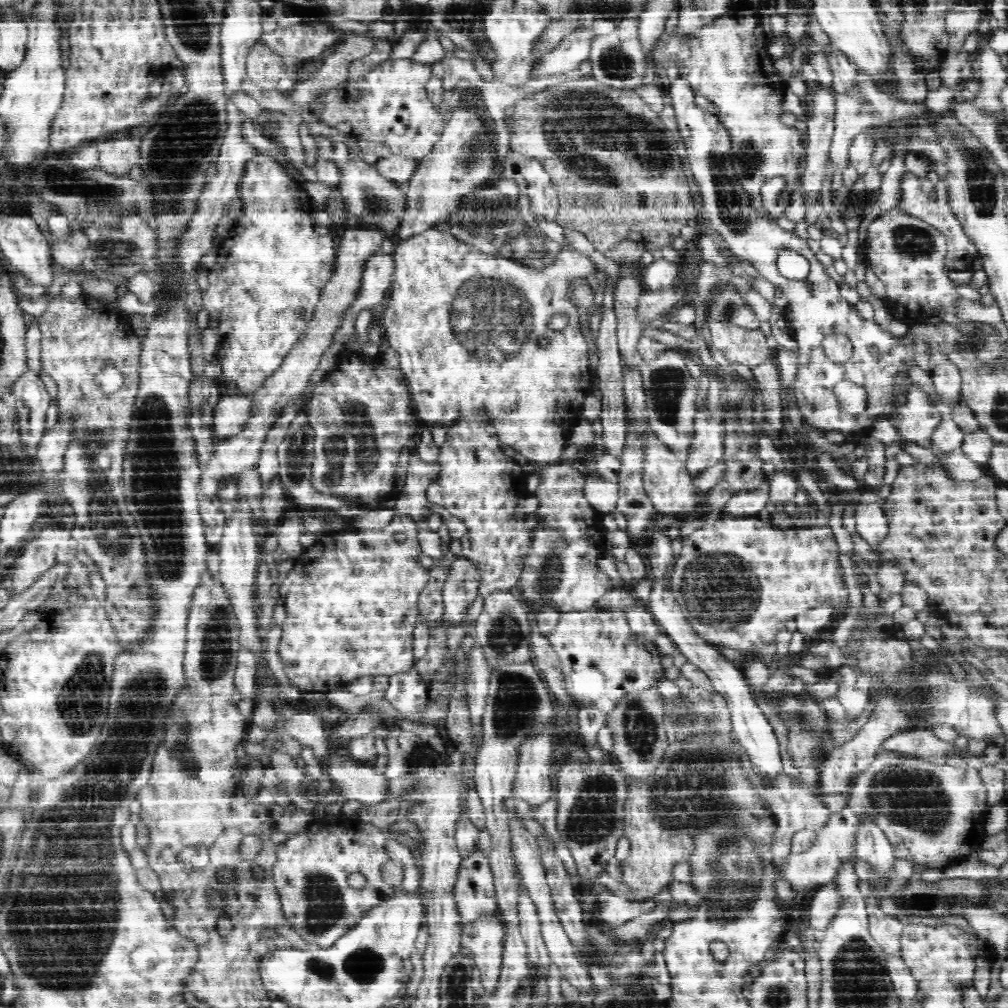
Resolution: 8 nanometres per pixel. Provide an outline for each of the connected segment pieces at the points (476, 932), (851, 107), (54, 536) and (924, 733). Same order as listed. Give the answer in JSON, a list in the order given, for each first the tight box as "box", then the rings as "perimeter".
[{"box":[462,918,504,997],"perimeter":[[[499,918],[478,919],[471,923],[465,923],[462,927],[462,946],[468,949],[474,958],[476,966],[480,970],[482,988],[487,997],[498,988],[500,972],[502,972],[502,940],[504,930]]]},{"box":[828,64,930,172],"perimeter":[[[856,64],[855,82],[850,88],[846,88],[846,92],[836,97],[836,116],[835,131],[831,140],[828,158],[830,158],[833,166],[842,172],[850,166],[850,151],[852,141],[860,132],[866,132],[872,126],[883,126],[894,119],[920,118],[930,117],[928,106],[924,102],[908,102],[902,98],[888,97],[879,92],[876,87],[875,76],[868,73],[868,70],[862,70]]]},{"box":[14,526,76,594],"perimeter":[[[48,526],[34,538],[30,544],[24,546],[24,554],[18,562],[18,570],[14,574],[14,590],[16,594],[34,580],[34,576],[42,574],[50,564],[62,562],[76,554],[76,540],[72,538],[70,528],[56,528]]]},{"box":[883,728,966,763],"perimeter":[[[908,728],[888,737],[883,743],[885,751],[902,754],[914,754],[924,759],[934,758],[933,762],[945,763],[945,753],[964,754],[966,749],[957,750],[952,744],[942,742],[930,728]]]}]

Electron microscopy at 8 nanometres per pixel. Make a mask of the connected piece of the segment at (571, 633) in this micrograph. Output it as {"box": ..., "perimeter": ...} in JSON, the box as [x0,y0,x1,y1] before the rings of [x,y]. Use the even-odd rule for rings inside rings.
{"box":[547,606,664,713],"perimeter":[[[597,606],[586,610],[574,610],[574,612],[560,612],[558,624],[553,633],[547,636],[560,657],[568,692],[576,697],[578,703],[595,704],[606,713],[612,710],[614,704],[626,692],[646,690],[652,686],[658,686],[658,682],[664,680],[662,656],[658,648],[654,646],[660,642],[651,641],[630,628],[626,612],[628,610],[624,608],[621,610],[620,608],[599,608]]]}

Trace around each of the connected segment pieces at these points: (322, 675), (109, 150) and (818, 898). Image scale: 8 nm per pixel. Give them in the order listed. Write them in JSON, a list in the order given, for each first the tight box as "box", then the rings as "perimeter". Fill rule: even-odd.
[{"box":[276,516,432,692],"perimeter":[[[398,516],[394,518],[394,522],[390,522],[386,528],[382,530],[366,530],[366,528],[348,528],[348,530],[340,530],[334,534],[326,534],[320,540],[316,540],[312,546],[308,546],[298,558],[296,564],[292,568],[292,572],[284,578],[280,587],[280,600],[286,610],[286,618],[282,627],[282,634],[276,646],[276,655],[284,665],[284,673],[286,673],[286,681],[292,688],[300,688],[300,690],[314,690],[314,692],[330,692],[334,688],[344,689],[344,684],[360,678],[364,674],[387,675],[390,677],[398,671],[408,670],[411,663],[414,662],[412,654],[412,638],[416,622],[418,622],[418,609],[416,609],[416,598],[422,592],[426,583],[432,578],[431,569],[424,568],[420,565],[420,556],[422,556],[421,544],[416,540],[416,526],[410,518],[406,516]],[[346,645],[352,646],[353,653],[349,653]]]},{"box":[95,138,140,174],"perimeter":[[[118,138],[95,143],[99,150],[99,168],[110,174],[128,174],[140,154],[140,138]]]},{"box":[807,883,840,933],"perimeter":[[[827,883],[811,894],[811,903],[807,908],[810,915],[809,922],[818,933],[830,924],[834,914],[836,914],[838,904],[840,904],[840,896],[833,884]]]}]

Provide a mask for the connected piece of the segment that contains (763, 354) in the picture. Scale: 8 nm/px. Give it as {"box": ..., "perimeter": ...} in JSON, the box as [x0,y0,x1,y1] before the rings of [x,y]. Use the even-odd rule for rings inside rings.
{"box":[706,315,775,369],"perimeter":[[[711,315],[706,321],[712,344],[723,352],[730,363],[737,361],[752,369],[773,358],[775,351],[768,347],[767,339],[760,329],[749,330],[733,322],[711,318]]]}

